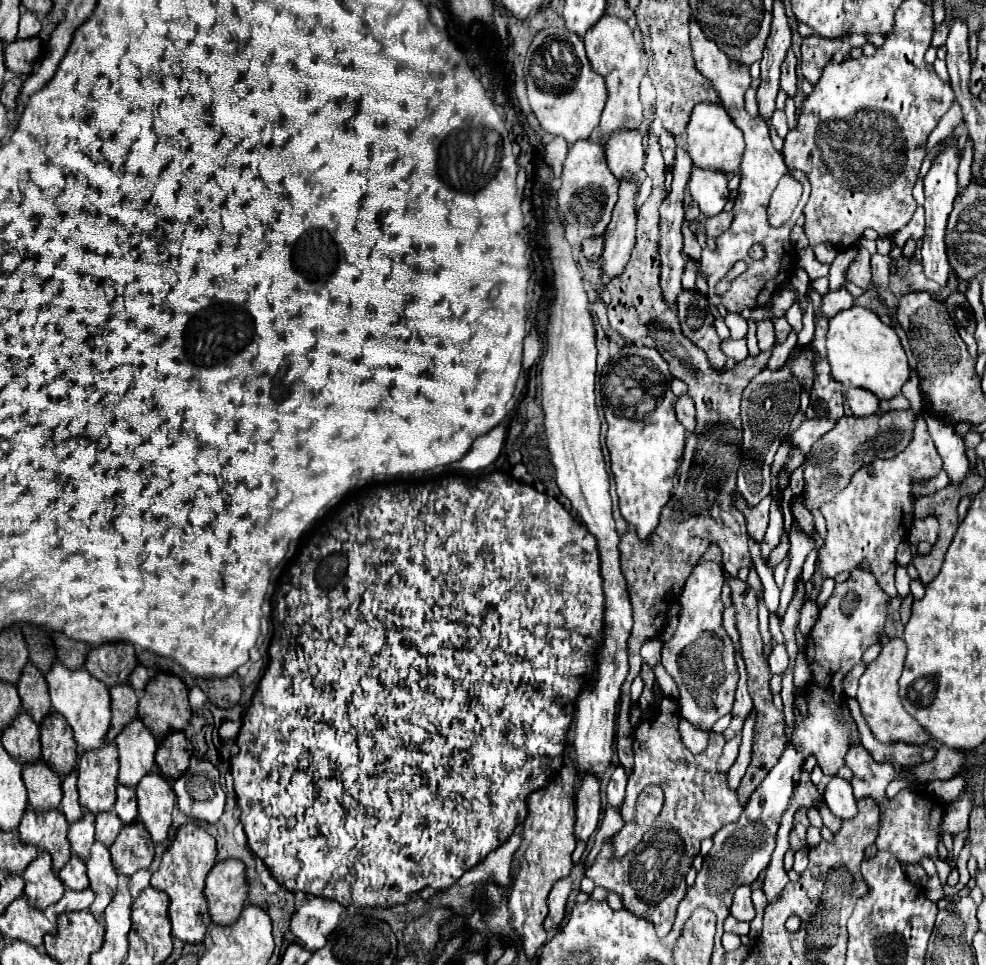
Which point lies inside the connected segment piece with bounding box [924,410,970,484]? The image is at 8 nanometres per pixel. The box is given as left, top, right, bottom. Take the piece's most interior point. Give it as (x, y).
(950, 447)

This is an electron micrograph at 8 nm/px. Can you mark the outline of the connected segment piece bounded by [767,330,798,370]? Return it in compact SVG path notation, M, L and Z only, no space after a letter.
M792 330L785 342L782 344L776 344L774 346L771 357L767 364L768 368L771 370L777 370L778 368L784 366L790 352L796 346L797 338L797 334L794 330Z

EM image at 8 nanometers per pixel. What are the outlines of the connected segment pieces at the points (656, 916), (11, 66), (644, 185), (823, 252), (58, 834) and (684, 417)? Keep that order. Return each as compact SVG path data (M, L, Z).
M668 698L658 700L640 720L646 722L640 722L634 730L634 768L628 776L622 810L628 812L630 794L644 790L648 784L656 784L664 792L662 812L632 854L626 854L620 862L612 856L610 848L602 848L586 868L586 876L594 880L596 886L620 894L626 910L654 924L656 936L666 936L674 924L676 908L686 894L684 878L700 852L700 842L712 838L722 826L736 822L744 808L738 802L738 792L730 790L726 776L716 770L720 750L726 744L724 736L710 732L708 746L700 754L692 754L680 740L678 704Z
M28 38L28 40L16 40L6 46L4 50L4 64L10 72L16 74L32 74L34 62L38 60L42 50L40 38Z
M649 177L644 178L640 184L638 194L636 195L636 206L640 206L648 199L652 191L652 181Z
M820 244L814 248L814 255L816 259L821 263L831 264L836 258L838 250L830 244Z
M32 808L24 812L24 818L18 826L22 842L34 844L42 850L48 850L54 862L54 870L70 860L70 842L68 842L68 822L60 810L48 810L48 814L36 814Z
M682 396L676 402L676 418L678 422L682 422L682 426L686 426L686 436L690 436L694 432L694 402L690 396Z

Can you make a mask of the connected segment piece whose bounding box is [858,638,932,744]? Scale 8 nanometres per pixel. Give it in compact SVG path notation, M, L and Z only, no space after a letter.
M892 638L888 644L884 644L880 656L872 664L868 664L864 676L860 678L858 704L860 704L862 714L878 742L884 742L884 744L888 744L888 742L928 744L932 738L928 738L928 732L906 714L906 710L900 702L900 696L898 696L898 680L902 674L904 658L906 658L906 644L902 638Z

